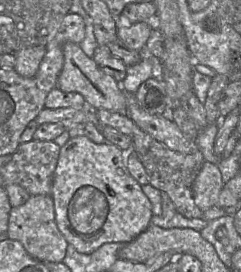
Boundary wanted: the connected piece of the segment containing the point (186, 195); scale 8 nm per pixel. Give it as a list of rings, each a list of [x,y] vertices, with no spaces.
[[[98,109],[96,113],[102,125],[110,126],[131,137],[133,143],[131,151],[138,156],[144,165],[149,177],[149,183],[170,197],[177,213],[187,218],[203,217],[203,211],[196,205],[193,194],[194,181],[205,162],[200,150],[190,154],[174,151],[140,129],[126,113],[106,109]]]

